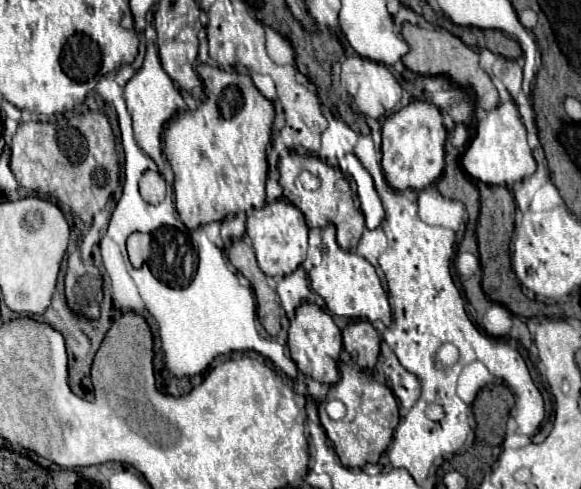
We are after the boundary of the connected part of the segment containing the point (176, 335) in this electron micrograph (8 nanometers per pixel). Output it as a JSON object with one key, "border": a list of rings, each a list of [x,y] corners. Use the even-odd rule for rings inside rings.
{"border":[[[125,98],[113,100],[119,116],[121,142],[125,152],[125,184],[123,196],[111,216],[107,234],[123,248],[129,276],[135,280],[147,310],[159,324],[159,336],[165,352],[165,366],[173,376],[193,376],[203,372],[219,354],[235,350],[255,350],[269,358],[287,376],[297,378],[299,370],[289,358],[285,348],[273,340],[263,338],[257,330],[255,298],[251,288],[241,286],[235,272],[231,272],[223,248],[215,246],[203,228],[189,230],[175,210],[173,196],[167,196],[161,204],[151,206],[139,194],[139,180],[145,172],[157,170],[157,164],[137,146],[131,128],[131,116],[125,106]],[[133,232],[145,232],[151,236],[151,260],[145,268],[135,270],[127,262],[125,240]]]}

